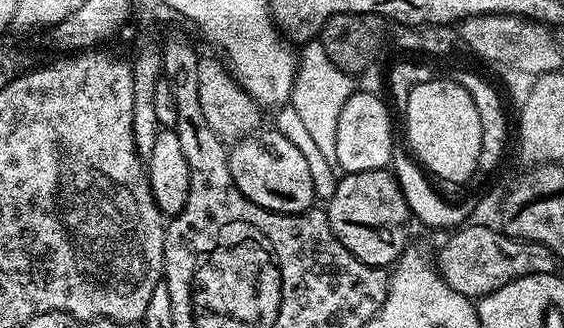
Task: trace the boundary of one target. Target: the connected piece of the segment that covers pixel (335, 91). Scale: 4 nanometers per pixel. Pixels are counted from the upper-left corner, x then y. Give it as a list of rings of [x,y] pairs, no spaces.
[[[318,39],[303,44],[297,62],[295,83],[289,99],[296,112],[301,116],[307,132],[315,140],[328,165],[337,168],[337,127],[338,115],[342,106],[356,89],[355,80],[333,65]]]

